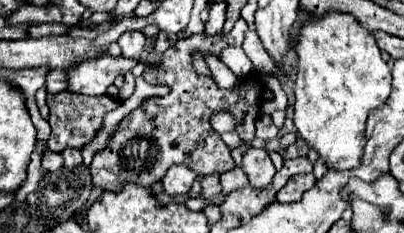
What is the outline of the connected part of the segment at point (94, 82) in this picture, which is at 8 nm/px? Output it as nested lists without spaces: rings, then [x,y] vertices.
[[[101,54],[101,58],[89,58],[89,62],[81,62],[81,66],[75,66],[69,70],[69,92],[99,96],[107,94],[107,88],[113,84],[113,80],[125,72],[129,72],[133,66],[137,66],[137,60],[125,58],[123,54],[111,56]]]

